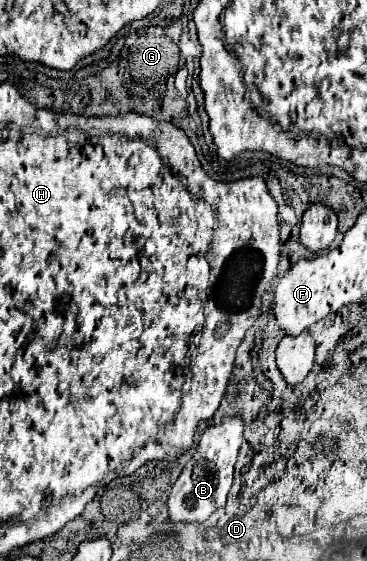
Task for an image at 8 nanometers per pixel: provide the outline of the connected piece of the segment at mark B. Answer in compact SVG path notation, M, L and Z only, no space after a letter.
M241 414L225 416L219 424L203 430L193 460L185 464L167 500L169 518L173 522L205 522L217 508L225 506L225 496L233 482L233 468L243 442L243 432L245 422Z

